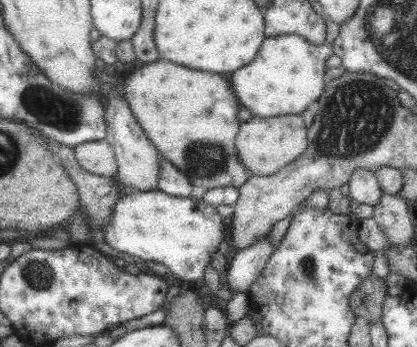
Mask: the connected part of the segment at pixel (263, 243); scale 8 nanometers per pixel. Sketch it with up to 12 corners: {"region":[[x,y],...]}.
{"region":[[269,235],[233,252],[227,284],[248,293],[276,246]]}

